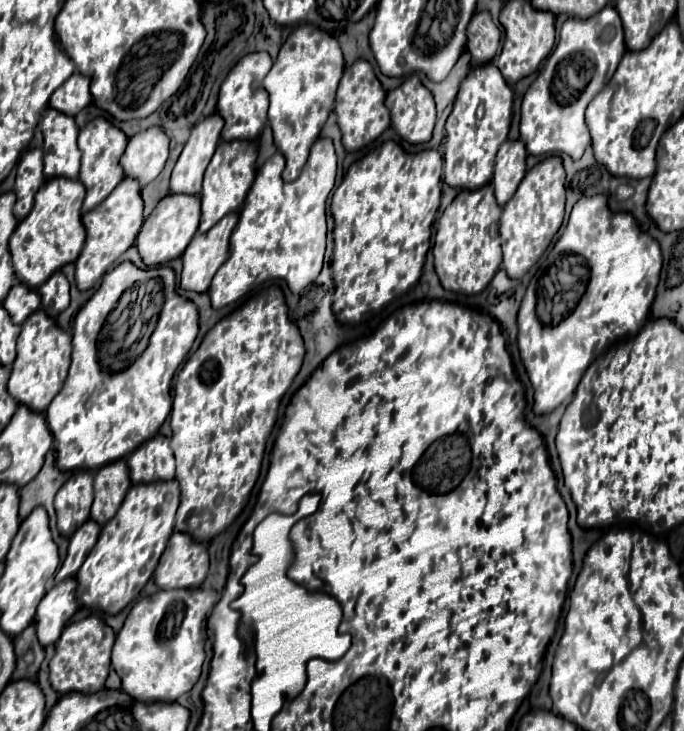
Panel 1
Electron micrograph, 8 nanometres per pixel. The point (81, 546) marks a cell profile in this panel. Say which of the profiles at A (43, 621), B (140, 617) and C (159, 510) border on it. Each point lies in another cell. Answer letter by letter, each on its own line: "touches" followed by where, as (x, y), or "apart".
A: touches (64, 579)
B: apart
C: touches (88, 552)

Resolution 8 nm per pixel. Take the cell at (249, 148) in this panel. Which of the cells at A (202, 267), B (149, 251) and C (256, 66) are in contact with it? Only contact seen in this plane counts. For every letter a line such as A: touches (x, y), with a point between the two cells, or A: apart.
A: touches (217, 222)
B: touches (200, 213)
C: touches (239, 139)

